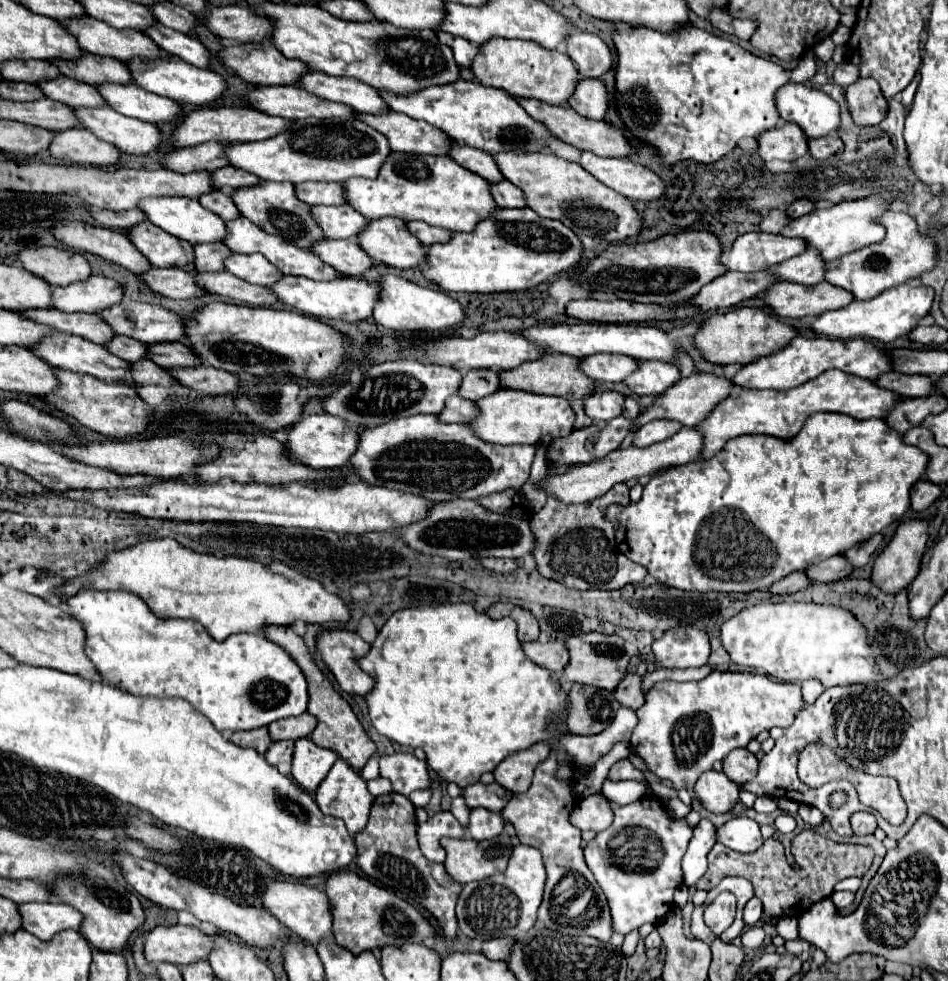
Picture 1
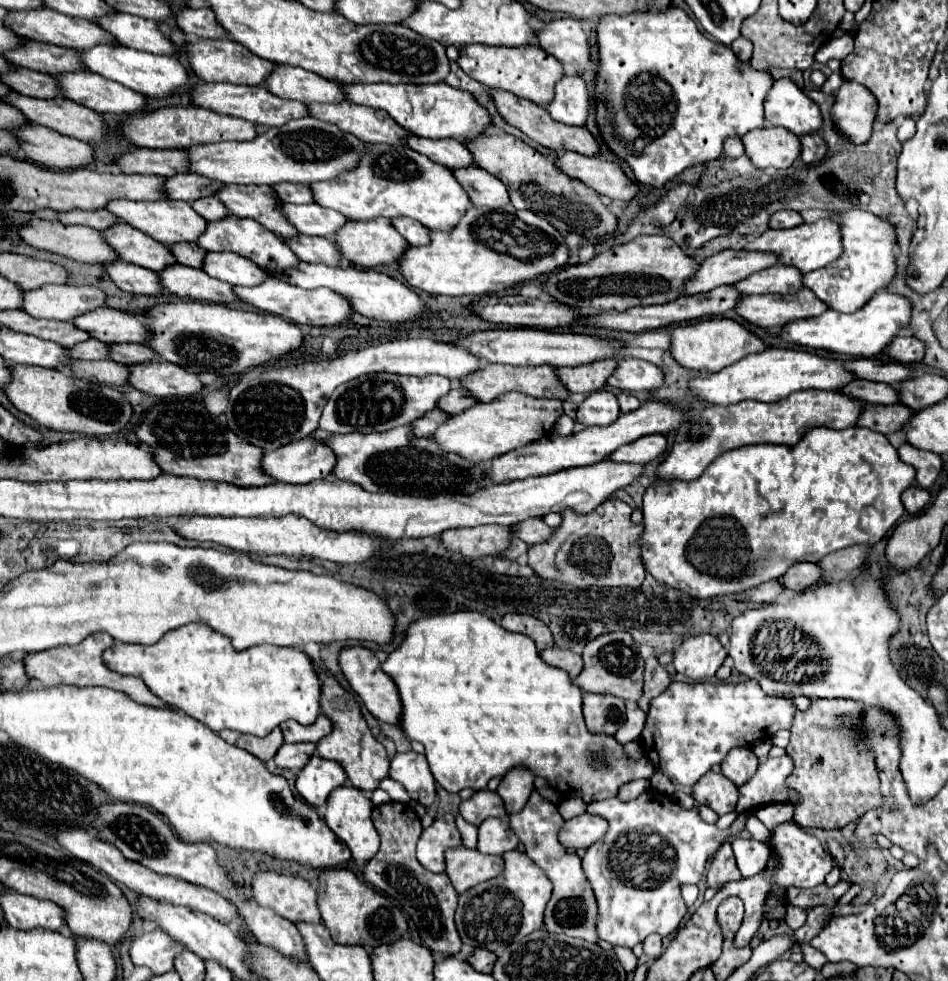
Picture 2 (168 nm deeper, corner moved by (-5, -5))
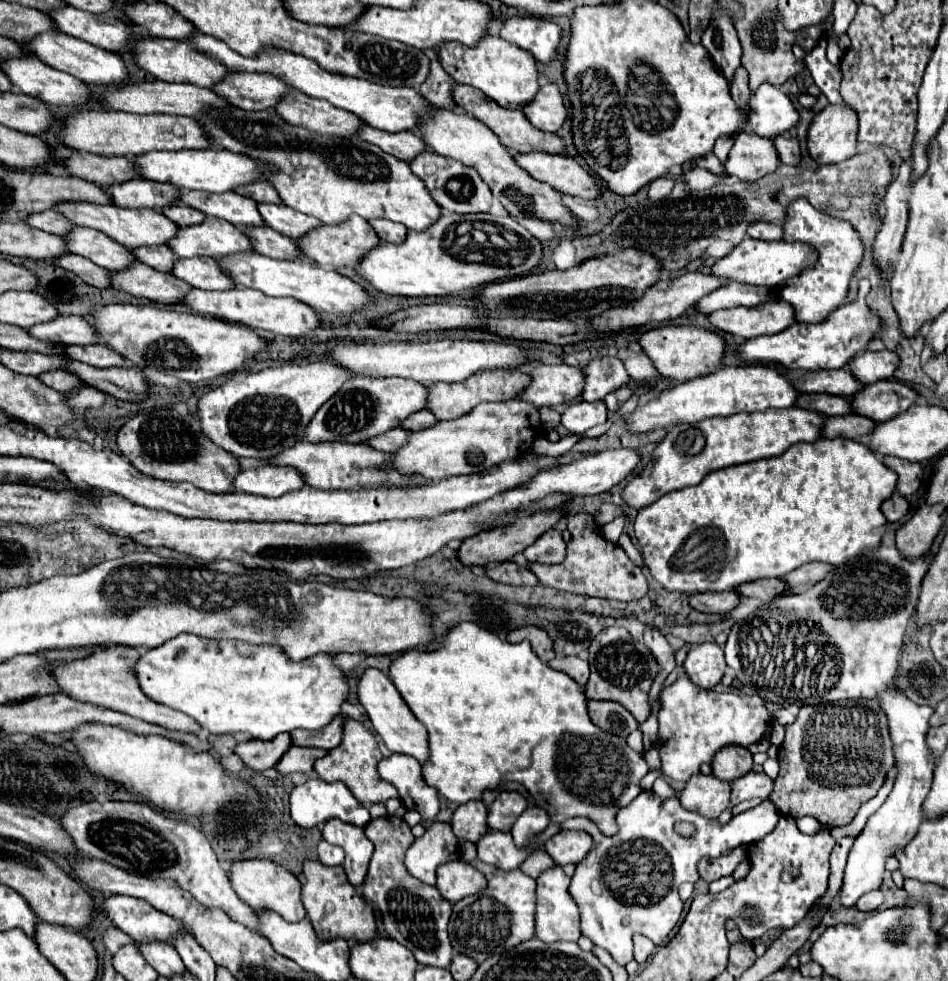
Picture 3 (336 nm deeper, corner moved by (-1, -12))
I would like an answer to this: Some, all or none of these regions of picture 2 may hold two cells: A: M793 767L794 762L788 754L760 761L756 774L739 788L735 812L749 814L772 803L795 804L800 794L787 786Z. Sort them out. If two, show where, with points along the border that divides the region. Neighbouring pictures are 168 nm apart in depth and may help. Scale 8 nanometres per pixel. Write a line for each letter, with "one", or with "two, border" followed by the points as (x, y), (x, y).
A: one

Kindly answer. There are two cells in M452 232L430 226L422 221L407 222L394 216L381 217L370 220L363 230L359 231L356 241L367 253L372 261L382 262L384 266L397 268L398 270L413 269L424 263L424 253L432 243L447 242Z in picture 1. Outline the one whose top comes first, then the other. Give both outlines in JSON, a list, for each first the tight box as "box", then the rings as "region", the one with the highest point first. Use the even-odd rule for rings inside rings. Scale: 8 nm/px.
[{"box":[356,216,427,271],"region":[[[394,216],[370,220],[359,231],[356,241],[372,261],[400,271],[420,267],[427,251],[427,247],[407,230],[407,221]]]},{"box":[407,221,452,247],"region":[[[422,221],[407,222],[407,230],[419,239],[419,242],[423,243],[425,247],[432,243],[447,242],[452,235],[452,232],[448,230],[430,226]]]}]

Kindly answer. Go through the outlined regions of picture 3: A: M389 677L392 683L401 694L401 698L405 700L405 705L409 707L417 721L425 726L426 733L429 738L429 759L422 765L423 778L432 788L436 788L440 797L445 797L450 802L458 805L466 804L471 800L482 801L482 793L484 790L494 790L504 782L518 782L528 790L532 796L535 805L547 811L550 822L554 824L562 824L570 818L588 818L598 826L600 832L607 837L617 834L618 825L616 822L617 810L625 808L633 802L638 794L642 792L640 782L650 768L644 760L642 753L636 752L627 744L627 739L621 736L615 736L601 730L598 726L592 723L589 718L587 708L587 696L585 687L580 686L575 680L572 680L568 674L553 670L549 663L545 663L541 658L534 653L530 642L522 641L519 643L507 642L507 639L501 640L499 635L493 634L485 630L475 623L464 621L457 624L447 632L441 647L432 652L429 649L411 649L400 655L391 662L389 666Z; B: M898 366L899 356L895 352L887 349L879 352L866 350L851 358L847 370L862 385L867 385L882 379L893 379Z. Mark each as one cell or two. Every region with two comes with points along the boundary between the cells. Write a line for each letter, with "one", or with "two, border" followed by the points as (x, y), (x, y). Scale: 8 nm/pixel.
A: one
B: one

